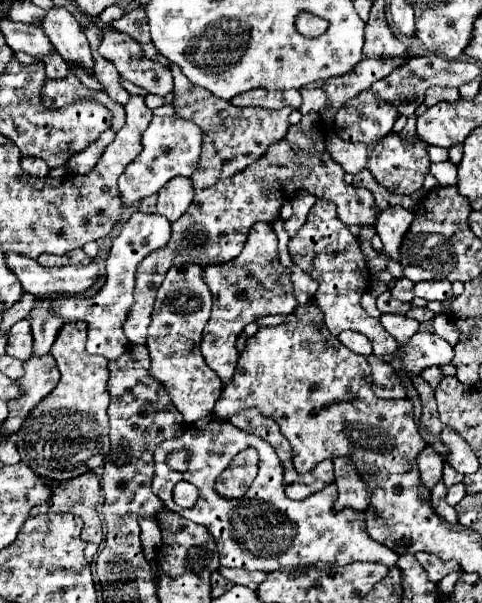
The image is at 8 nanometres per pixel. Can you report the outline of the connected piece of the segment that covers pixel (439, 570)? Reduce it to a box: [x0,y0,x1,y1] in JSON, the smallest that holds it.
[414,553,460,583]

